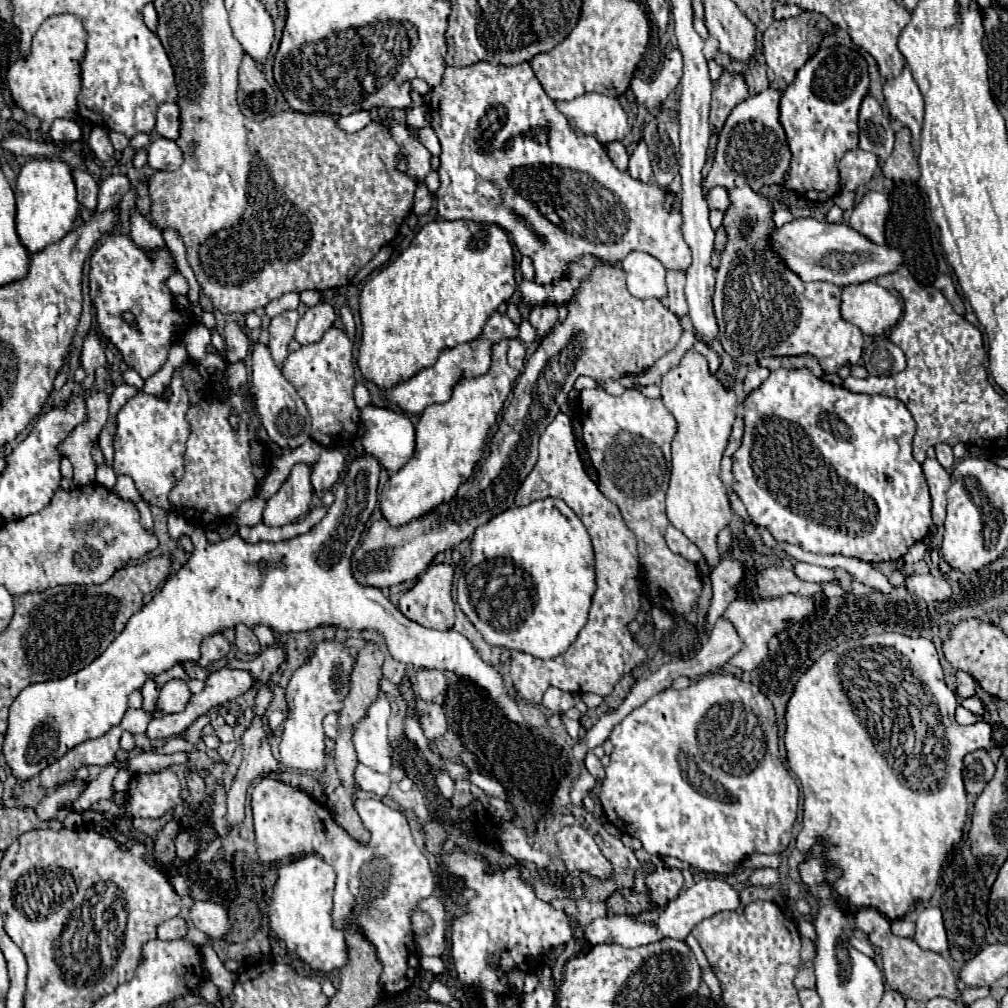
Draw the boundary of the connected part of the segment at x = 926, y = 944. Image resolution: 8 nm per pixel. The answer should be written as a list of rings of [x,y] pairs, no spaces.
[[[926,907],[918,919],[916,919],[916,933],[914,941],[920,945],[924,951],[934,951],[934,953],[944,953],[948,949],[948,939],[946,939],[946,929],[942,923],[942,913],[938,907]]]

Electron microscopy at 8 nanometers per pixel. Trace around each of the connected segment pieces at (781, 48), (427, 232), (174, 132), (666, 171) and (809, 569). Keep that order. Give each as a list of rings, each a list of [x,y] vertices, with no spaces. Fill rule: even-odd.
[[[802,11],[796,17],[790,19],[782,19],[782,21],[774,21],[762,37],[762,53],[768,65],[768,81],[770,87],[776,91],[784,91],[796,77],[798,69],[816,55],[816,51],[820,49],[820,43],[824,37],[832,35],[836,31],[836,27],[830,23],[830,19],[822,19],[820,13],[812,13],[812,11]]]
[[[432,221],[424,225],[410,247],[372,277],[360,293],[362,339],[358,347],[358,369],[366,381],[372,381],[380,389],[408,381],[422,369],[432,367],[440,351],[474,341],[498,305],[510,301],[514,289],[514,255],[502,227],[474,221]]]
[[[164,103],[158,109],[156,117],[156,133],[166,139],[178,139],[178,105],[176,103]]]
[[[660,109],[644,131],[644,141],[650,151],[654,179],[658,185],[668,187],[678,173],[678,113],[676,109]]]
[[[796,563],[794,565],[794,573],[796,573],[798,579],[810,581],[810,583],[824,583],[824,581],[832,581],[834,579],[832,569],[816,567],[816,565],[808,565],[808,563]]]

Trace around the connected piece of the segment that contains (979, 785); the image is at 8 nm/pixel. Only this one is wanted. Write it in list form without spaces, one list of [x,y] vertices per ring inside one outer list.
[[[972,751],[964,759],[964,785],[966,791],[972,795],[980,795],[984,791],[984,785],[994,777],[996,765],[992,763],[988,751]]]

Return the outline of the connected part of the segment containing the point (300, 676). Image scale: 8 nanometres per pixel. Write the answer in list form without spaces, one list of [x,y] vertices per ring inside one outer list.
[[[320,641],[314,643],[310,649],[308,661],[298,667],[286,687],[286,703],[288,703],[288,717],[284,723],[280,755],[286,767],[306,769],[306,771],[322,771],[324,769],[324,729],[322,719],[332,713],[340,711],[344,697],[350,691],[350,673],[352,673],[354,659],[346,643],[338,641]]]

